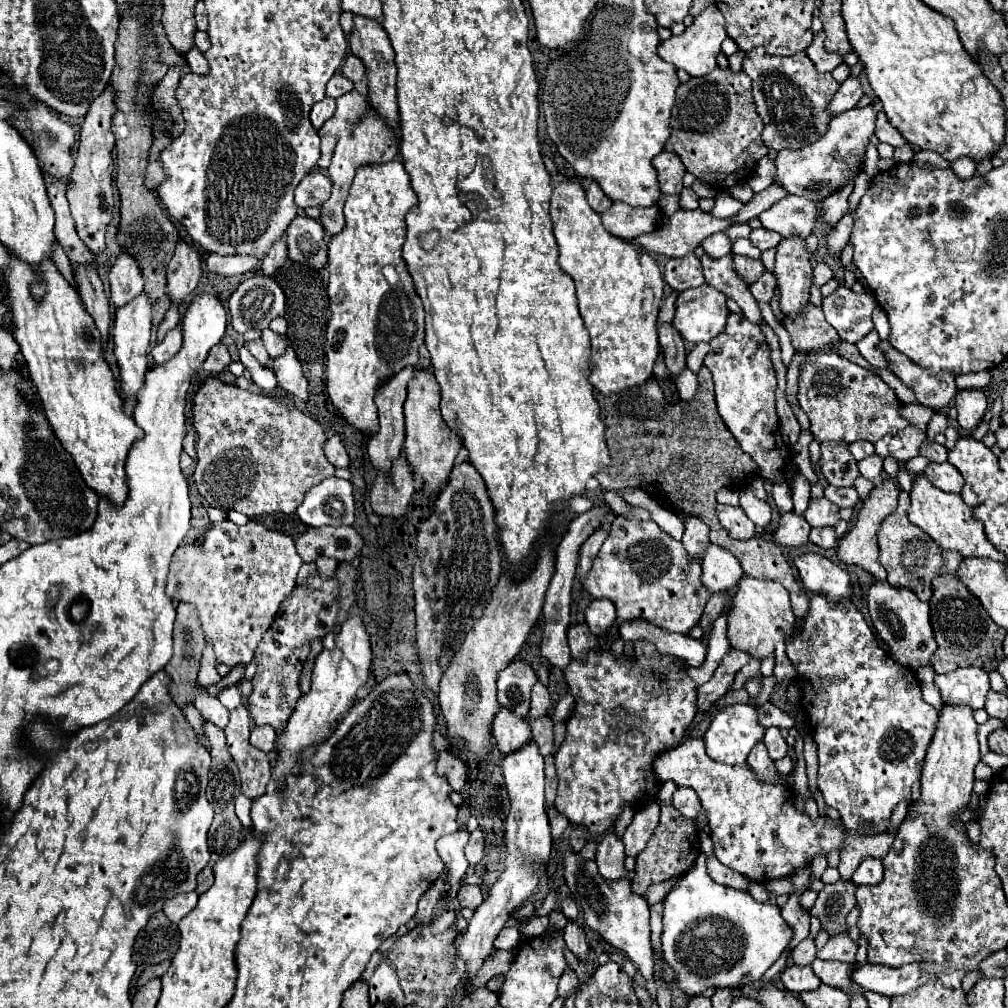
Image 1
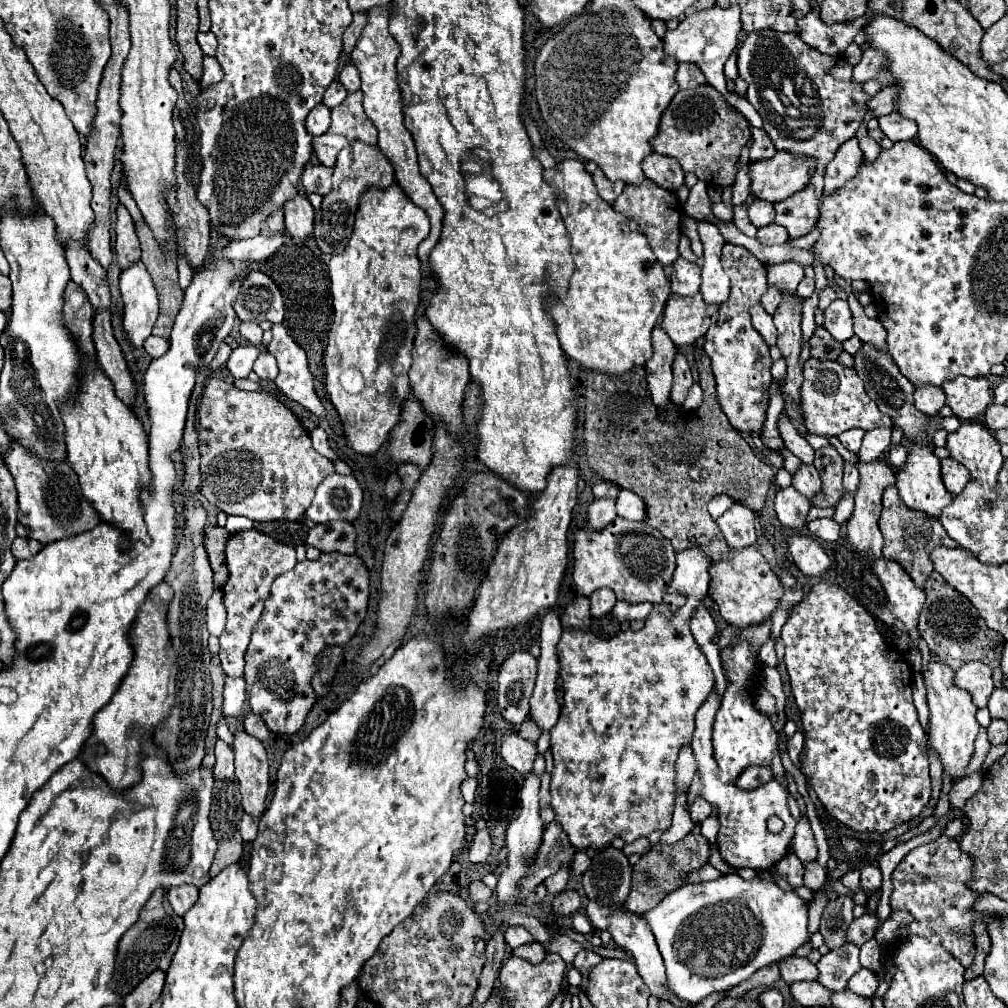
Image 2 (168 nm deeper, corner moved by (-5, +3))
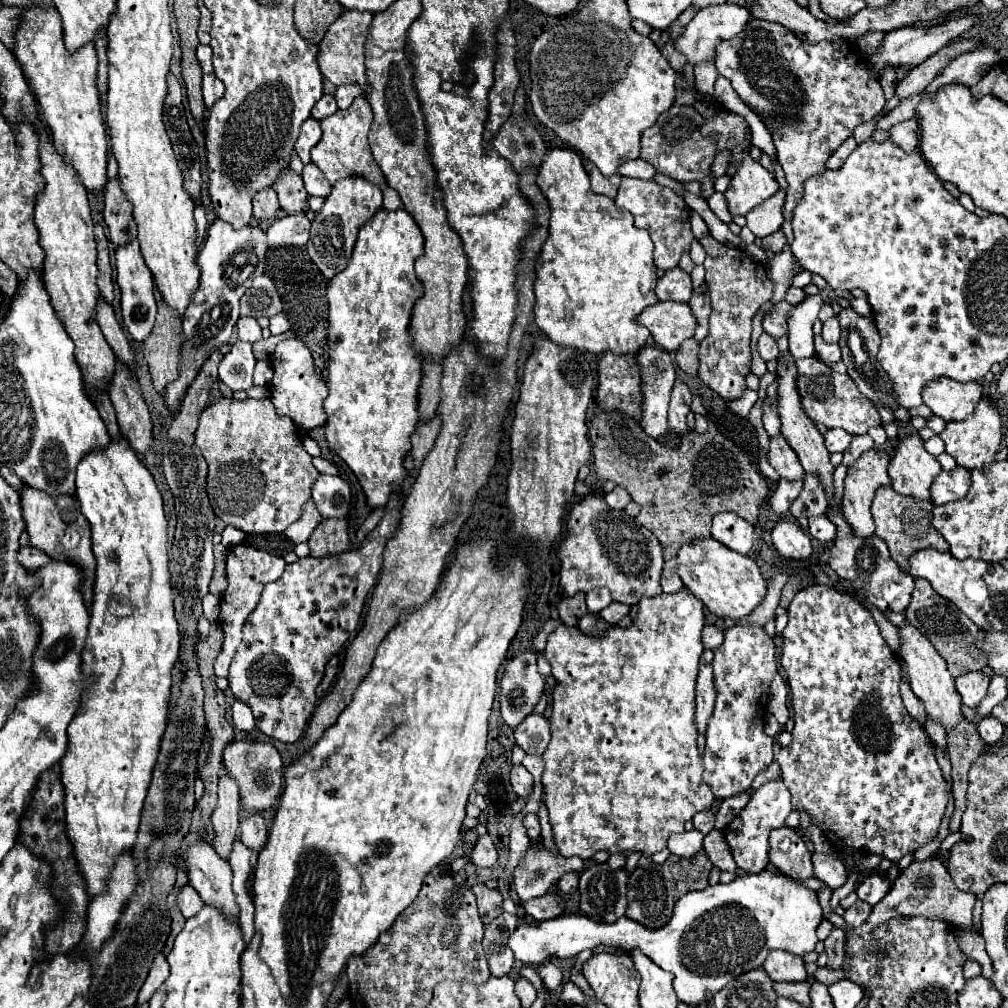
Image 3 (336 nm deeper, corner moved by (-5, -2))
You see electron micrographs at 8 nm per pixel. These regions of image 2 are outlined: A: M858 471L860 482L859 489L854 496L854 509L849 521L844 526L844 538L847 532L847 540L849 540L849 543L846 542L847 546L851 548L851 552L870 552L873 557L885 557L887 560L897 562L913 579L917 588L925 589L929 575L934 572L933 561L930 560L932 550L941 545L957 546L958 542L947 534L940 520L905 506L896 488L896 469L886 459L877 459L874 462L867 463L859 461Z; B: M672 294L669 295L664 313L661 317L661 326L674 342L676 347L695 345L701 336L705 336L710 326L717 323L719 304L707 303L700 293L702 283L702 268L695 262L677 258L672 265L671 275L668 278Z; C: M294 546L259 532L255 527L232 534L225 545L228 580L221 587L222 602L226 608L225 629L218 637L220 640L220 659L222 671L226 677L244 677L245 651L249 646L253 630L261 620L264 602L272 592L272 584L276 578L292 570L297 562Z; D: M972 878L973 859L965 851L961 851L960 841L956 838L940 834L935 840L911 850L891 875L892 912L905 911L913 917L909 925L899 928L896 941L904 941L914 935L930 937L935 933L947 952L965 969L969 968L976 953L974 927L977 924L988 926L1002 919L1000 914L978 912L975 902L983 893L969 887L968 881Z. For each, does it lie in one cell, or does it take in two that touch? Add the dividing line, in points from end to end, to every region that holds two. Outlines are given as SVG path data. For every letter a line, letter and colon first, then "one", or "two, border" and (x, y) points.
A: two, border (895, 485), (889, 486), (881, 496), (878, 527), (883, 538), (882, 556)
B: two, border (672, 293), (681, 295), (699, 293)
C: one
D: one

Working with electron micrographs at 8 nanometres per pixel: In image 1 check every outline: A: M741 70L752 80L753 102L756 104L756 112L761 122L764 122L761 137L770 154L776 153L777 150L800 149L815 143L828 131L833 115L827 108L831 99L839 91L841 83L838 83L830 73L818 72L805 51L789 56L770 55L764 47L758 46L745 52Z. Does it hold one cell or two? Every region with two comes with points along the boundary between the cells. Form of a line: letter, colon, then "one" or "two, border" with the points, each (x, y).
A: one

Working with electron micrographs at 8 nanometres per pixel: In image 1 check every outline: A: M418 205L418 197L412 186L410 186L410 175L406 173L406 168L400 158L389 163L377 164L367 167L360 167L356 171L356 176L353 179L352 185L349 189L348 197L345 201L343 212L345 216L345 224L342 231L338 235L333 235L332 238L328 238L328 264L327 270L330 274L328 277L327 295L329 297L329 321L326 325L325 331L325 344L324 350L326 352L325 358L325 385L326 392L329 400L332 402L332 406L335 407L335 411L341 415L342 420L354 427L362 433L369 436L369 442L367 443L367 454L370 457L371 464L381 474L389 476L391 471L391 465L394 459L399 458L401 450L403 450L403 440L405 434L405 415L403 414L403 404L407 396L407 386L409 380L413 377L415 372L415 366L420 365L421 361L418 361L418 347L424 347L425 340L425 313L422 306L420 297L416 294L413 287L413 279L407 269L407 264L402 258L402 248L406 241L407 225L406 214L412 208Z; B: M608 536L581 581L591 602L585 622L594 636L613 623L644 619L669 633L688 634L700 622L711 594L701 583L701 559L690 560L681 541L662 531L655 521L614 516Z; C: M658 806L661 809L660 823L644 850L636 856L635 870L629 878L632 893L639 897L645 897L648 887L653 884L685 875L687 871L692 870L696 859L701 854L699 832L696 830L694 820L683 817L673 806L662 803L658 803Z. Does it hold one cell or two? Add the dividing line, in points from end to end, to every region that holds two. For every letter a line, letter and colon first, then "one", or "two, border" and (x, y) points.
A: two, border (414, 367), (406, 366), (395, 372), (375, 392), (378, 429), (369, 436)
B: two, border (592, 599), (594, 597), (607, 598), (613, 604), (617, 622)
C: one

